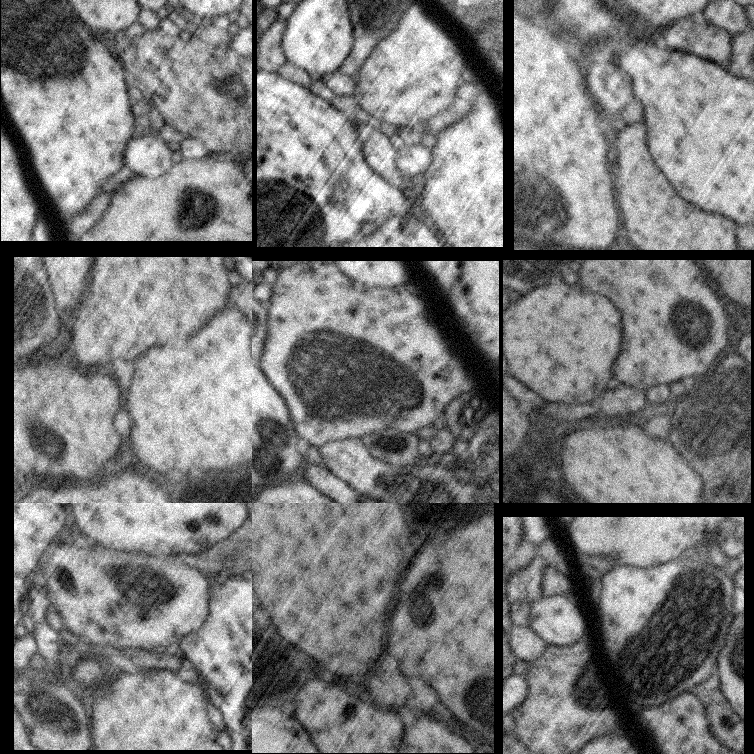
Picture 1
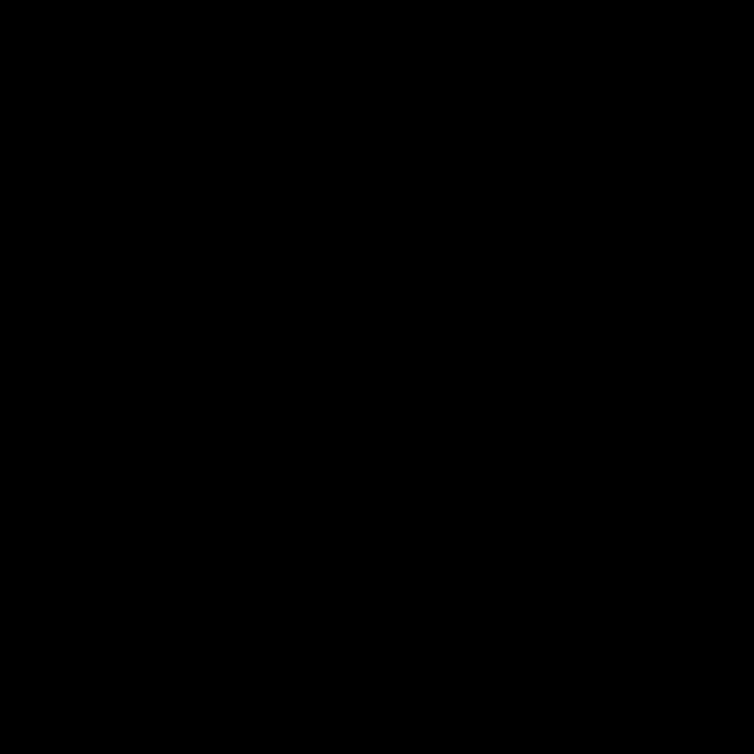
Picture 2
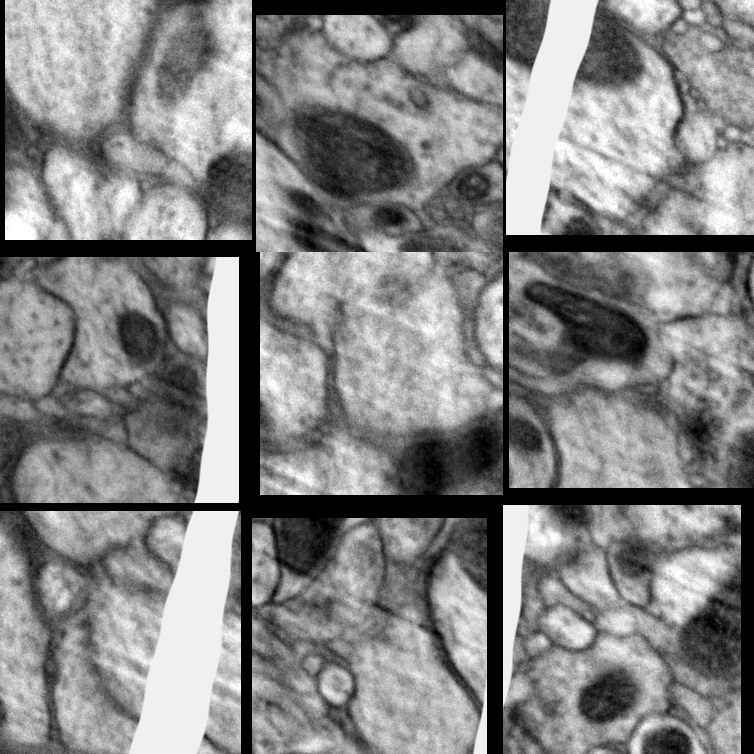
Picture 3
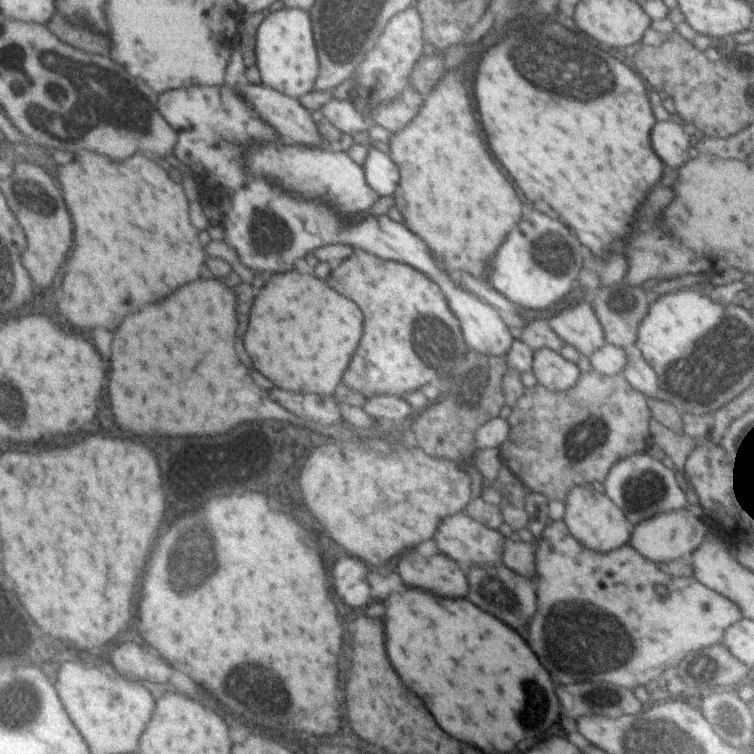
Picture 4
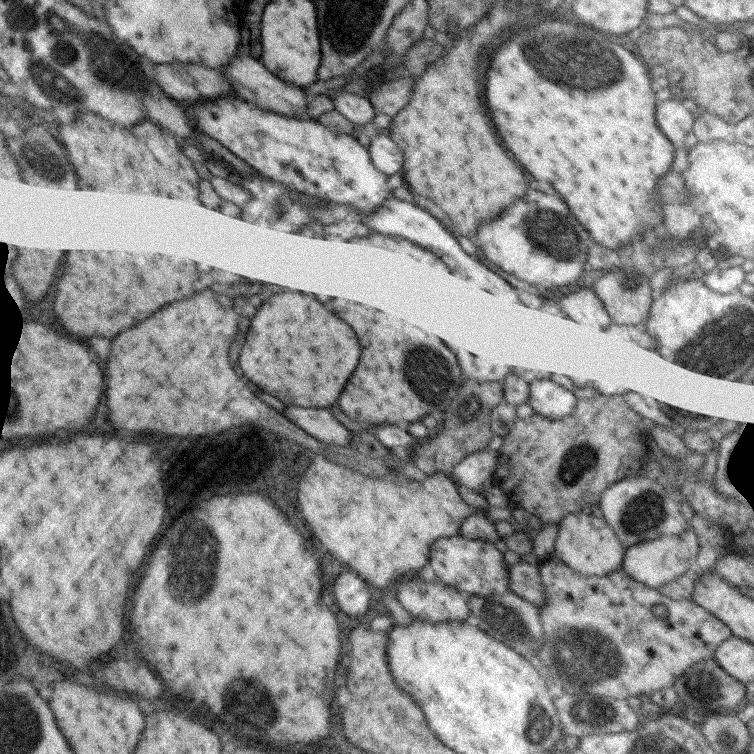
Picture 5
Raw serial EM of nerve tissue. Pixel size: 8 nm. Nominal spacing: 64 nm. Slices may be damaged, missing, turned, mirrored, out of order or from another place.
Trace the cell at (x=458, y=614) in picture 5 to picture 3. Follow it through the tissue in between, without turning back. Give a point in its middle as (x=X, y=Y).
(x=145, y=571)

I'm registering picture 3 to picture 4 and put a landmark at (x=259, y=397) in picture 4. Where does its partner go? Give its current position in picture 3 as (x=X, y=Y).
(x=492, y=384)

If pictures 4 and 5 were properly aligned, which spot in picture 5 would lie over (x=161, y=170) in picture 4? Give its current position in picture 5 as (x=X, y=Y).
(x=167, y=143)

